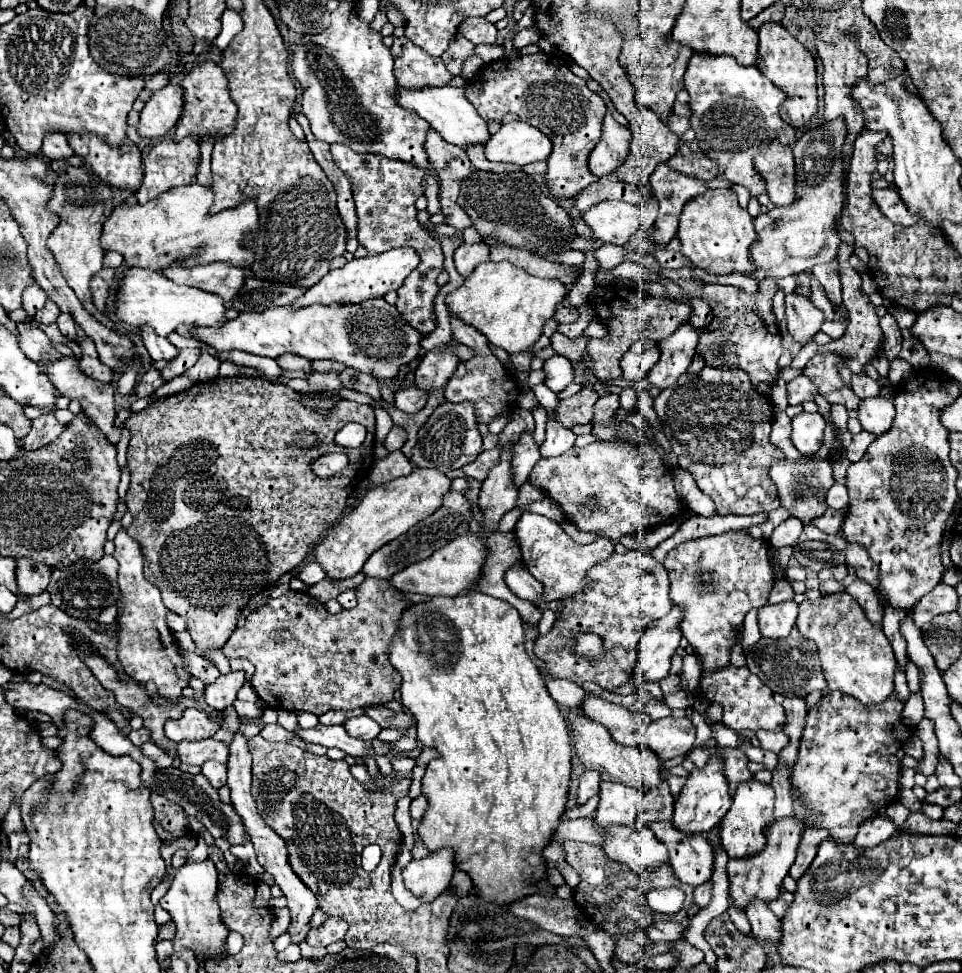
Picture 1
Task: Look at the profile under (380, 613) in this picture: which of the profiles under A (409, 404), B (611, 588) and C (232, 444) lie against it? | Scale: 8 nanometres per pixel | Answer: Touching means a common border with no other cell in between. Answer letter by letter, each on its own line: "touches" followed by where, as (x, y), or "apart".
A: apart
B: apart
C: touches (229, 637)

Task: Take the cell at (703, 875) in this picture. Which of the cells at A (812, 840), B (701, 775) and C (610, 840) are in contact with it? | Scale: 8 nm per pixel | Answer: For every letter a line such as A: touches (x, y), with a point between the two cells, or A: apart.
A: apart
B: touches (686, 832)
C: touches (665, 847)

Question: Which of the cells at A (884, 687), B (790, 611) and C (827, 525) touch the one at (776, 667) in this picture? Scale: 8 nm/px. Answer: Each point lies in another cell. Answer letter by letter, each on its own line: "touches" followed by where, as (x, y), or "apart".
A: touches (817, 654)
B: touches (777, 638)
C: apart

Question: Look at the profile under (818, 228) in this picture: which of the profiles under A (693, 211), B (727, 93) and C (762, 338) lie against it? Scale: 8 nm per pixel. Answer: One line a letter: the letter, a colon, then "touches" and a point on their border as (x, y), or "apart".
A: touches (751, 244)
B: touches (796, 137)
C: touches (768, 277)

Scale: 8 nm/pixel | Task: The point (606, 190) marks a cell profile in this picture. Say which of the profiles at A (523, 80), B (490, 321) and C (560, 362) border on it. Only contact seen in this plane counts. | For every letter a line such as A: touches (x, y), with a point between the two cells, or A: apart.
A: touches (584, 188)
B: apart
C: apart

